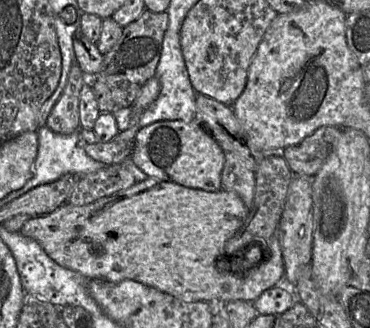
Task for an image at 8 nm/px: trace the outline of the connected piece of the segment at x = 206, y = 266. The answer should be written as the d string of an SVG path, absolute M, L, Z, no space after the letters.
M148 177L148 178L147 178L147 179L145 179L145 180L143 180L143 181L140 181L140 182L136 182L136 183L135 183L135 184L134 184L134 185L132 185L132 186L131 186L131 187L129 187L129 188L127 188L127 189L124 189L124 190L120 190L120 191L117 191L117 192L116 192L116 193L114 193L114 194L112 194L112 195L110 195L110 196L106 196L106 197L103 197L103 198L100 198L100 199L98 199L98 200L96 200L96 201L94 201L94 202L93 202L93 203L90 203L90 204L87 204L87 205L83 205L83 206L75 206L75 205L72 205L72 204L70 204L70 203L68 203L68 202L66 202L66 203L64 203L64 204L62 204L62 205L61 205L61 206L60 206L60 207L59 207L59 208L57 208L57 209L56 209L56 210L54 210L54 211L53 211L53 212L51 212L51 213L49 213L49 214L46 214L46 215L42 215L42 216L32 216L32 217L30 217L30 218L29 218L29 219L28 219L28 220L27 220L27 221L26 221L26 222L25 222L25 223L24 223L24 225L23 225L23 226L22 226L22 228L21 228L21 229L20 229L20 231L19 231L19 232L20 232L20 233L21 233L21 234L23 234L23 235L24 235L24 236L27 236L27 237L30 237L30 238L33 238L33 239L35 239L35 240L36 240L36 241L38 241L38 242L39 242L39 243L40 243L40 245L41 245L41 246L42 246L42 248L43 248L43 249L44 249L44 250L45 250L45 252L46 252L46 253L47 253L47 254L48 254L48 255L49 255L49 256L50 256L50 257L51 257L51 258L52 258L52 259L53 259L53 260L54 260L54 261L56 261L56 262L57 262L57 263L58 263L58 264L60 264L60 265L61 265L61 266L63 266L63 267L66 267L66 268L69 268L69 269L72 269L72 270L75 270L75 271L78 271L78 272L80 272L80 273L81 273L81 274L83 274L83 275L84 275L84 276L85 276L85 277L87 277L87 278L89 278L89 279L104 279L104 280L107 280L107 281L110 281L110 282L120 282L120 281L122 281L122 280L126 280L126 279L130 279L130 280L134 280L134 281L137 281L137 282L140 282L140 283L142 283L142 284L144 284L144 285L147 285L147 286L150 286L150 287L153 287L153 288L156 288L156 289L158 289L158 290L160 290L160 291L162 291L162 292L164 292L164 293L167 293L167 294L170 294L170 295L172 295L172 296L175 296L175 297L177 297L177 298L179 298L179 299L181 299L181 300L183 300L183 301L186 301L186 302L195 302L195 301L206 301L206 302L208 302L208 303L218 303L218 304L221 304L221 303L224 303L224 302L227 302L227 301L232 301L232 300L245 300L245 301L250 301L250 302L254 302L254 301L255 301L255 300L256 300L256 299L257 299L257 298L258 298L258 297L259 297L259 296L260 296L260 295L261 295L261 294L262 294L262 293L263 293L263 292L264 292L264 291L265 291L265 290L267 290L267 289L269 289L269 288L271 288L271 287L274 287L274 286L276 286L276 285L280 285L280 284L281 284L281 282L282 282L282 281L283 281L283 279L284 279L284 262L283 262L283 256L282 256L282 251L281 251L281 246L280 246L280 243L279 243L279 239L278 239L278 236L277 236L277 233L276 233L276 234L274 234L274 235L272 235L272 236L271 236L271 237L270 237L270 238L268 238L268 239L267 239L267 241L266 241L266 242L267 242L267 245L268 245L268 251L267 251L267 254L266 254L266 256L265 256L265 257L264 257L264 258L262 258L262 257L261 257L261 258L260 258L260 259L259 259L259 261L258 261L258 263L257 263L257 265L256 265L256 267L253 267L253 268L251 268L251 269L249 269L249 270L244 270L244 269L243 269L243 266L244 266L244 265L245 265L245 264L246 264L246 263L251 263L251 262L253 262L253 260L254 260L254 258L252 258L252 261L249 261L249 260L247 260L247 261L245 261L245 257L244 257L244 256L243 256L243 253L239 253L239 254L236 254L236 255L235 255L235 256L237 256L237 257L233 257L233 256L232 256L232 257L231 257L231 258L232 258L232 263L231 263L231 261L230 261L230 260L229 260L229 261L228 261L228 263L226 263L226 264L225 264L225 269L226 269L226 270L227 270L227 271L229 271L229 270L230 270L230 269L232 269L232 270L233 270L233 272L221 272L221 271L219 271L219 270L218 270L218 269L217 269L217 267L216 267L216 264L215 264L215 260L216 260L216 258L217 258L217 257L218 257L218 256L220 256L220 255L222 255L222 256L223 256L223 257L222 257L222 259L224 259L224 258L228 258L228 256L227 256L227 254L226 254L226 252L225 252L225 251L224 251L224 245L225 245L225 243L226 243L226 241L227 241L227 240L228 240L228 239L230 239L230 238L231 238L231 237L232 237L232 236L234 236L234 235L235 235L235 234L236 234L236 233L237 233L237 232L238 232L238 231L239 231L239 230L240 230L240 229L241 229L241 228L242 228L242 227L243 227L243 226L244 226L244 225L245 225L245 222L246 222L246 219L247 219L247 216L248 216L248 214L249 214L249 208L247 208L247 207L246 207L246 205L245 205L245 204L244 204L244 202L243 202L243 201L242 201L242 199L241 199L241 198L240 198L240 197L239 197L239 195L238 195L238 194L237 194L237 193L235 193L235 192L233 192L233 191L228 191L228 190L224 190L224 189L220 189L220 190L218 190L218 191L215 191L215 192L209 192L209 191L205 191L205 190L202 190L202 189L195 189L195 188L190 188L190 187L185 187L185 186L183 186L183 185L180 185L180 184L178 184L178 183L175 183L175 182L170 182L170 181L163 181L163 180L159 180L159 179L156 179L156 178L153 178L153 177Z

